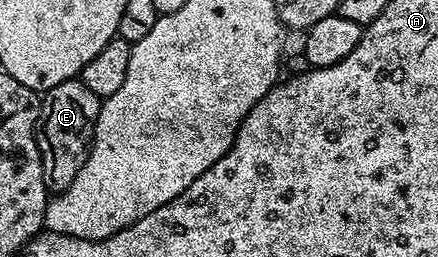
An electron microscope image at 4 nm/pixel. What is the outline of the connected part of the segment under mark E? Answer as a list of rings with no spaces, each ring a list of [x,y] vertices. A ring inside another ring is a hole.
[[[74,78],[67,82],[59,82],[59,86],[44,93],[40,101],[41,118],[37,126],[39,158],[48,187],[54,193],[60,194],[67,190],[67,186],[71,186],[83,162],[87,162],[89,148],[93,145],[93,131],[99,118],[102,97],[91,94],[91,90],[83,86],[80,78]]]

